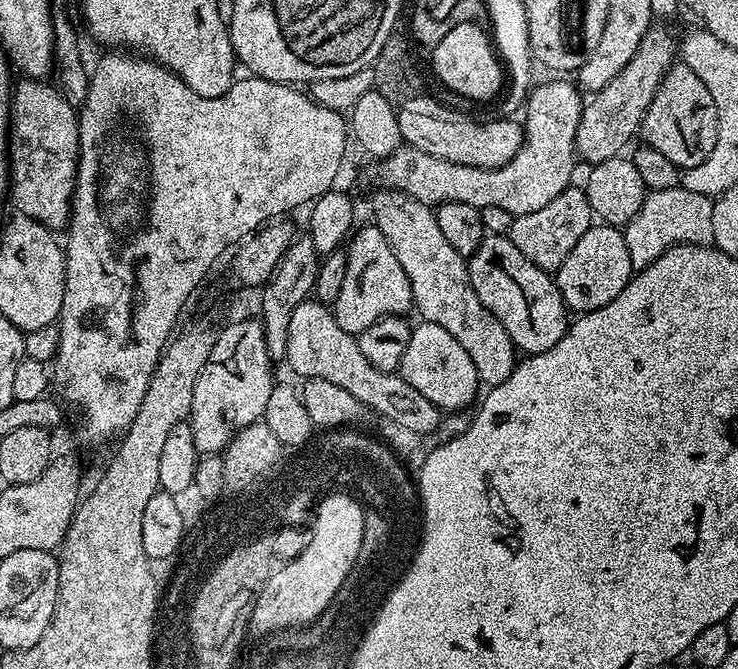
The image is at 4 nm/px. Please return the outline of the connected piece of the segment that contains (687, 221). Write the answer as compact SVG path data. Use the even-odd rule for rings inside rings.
M681 187L648 192L642 202L642 210L638 210L638 214L634 214L634 218L630 218L630 222L622 228L633 269L650 266L650 262L675 244L711 245L714 234L713 201L711 196L694 194Z

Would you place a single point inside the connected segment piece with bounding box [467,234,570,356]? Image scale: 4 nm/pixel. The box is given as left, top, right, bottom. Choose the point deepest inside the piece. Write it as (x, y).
(525, 298)

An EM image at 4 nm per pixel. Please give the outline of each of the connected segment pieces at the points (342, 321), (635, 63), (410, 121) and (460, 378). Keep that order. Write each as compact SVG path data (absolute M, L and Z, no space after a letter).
M375 226L359 228L355 229L354 239L346 248L346 278L334 305L338 326L353 334L366 331L371 324L387 316L403 317L408 314L404 312L411 313L414 308L410 278L406 270L402 270L398 258L394 258L394 250L384 241L382 230Z
M653 26L642 38L638 50L634 50L634 58L630 58L630 62L626 62L626 66L622 66L622 70L618 70L618 74L614 74L614 78L610 78L610 82L602 86L602 90L591 93L580 115L576 135L576 155L583 163L585 160L585 165L601 164L619 156L632 139L637 139L642 118L660 81L677 56L677 41L672 41L659 26Z
M427 94L399 105L396 117L398 130L402 130L402 141L407 147L426 150L426 154L434 154L434 158L446 158L446 162L458 162L462 166L500 168L518 154L524 141L524 129L519 119L467 120L462 113L431 100Z
M429 320L417 323L413 327L410 346L406 346L400 359L398 375L410 382L410 386L414 386L418 394L430 398L430 402L434 402L436 408L448 414L467 409L467 404L472 399L477 399L482 388L478 370L474 370L474 362L470 362L470 354L462 350L458 338L454 338L454 334L442 330L442 326Z

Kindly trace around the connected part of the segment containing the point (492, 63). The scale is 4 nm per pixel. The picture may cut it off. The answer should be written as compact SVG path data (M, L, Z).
M471 23L454 26L438 44L431 49L432 68L436 76L452 92L465 96L468 100L488 100L505 83L502 60L490 39L489 33L481 25Z

